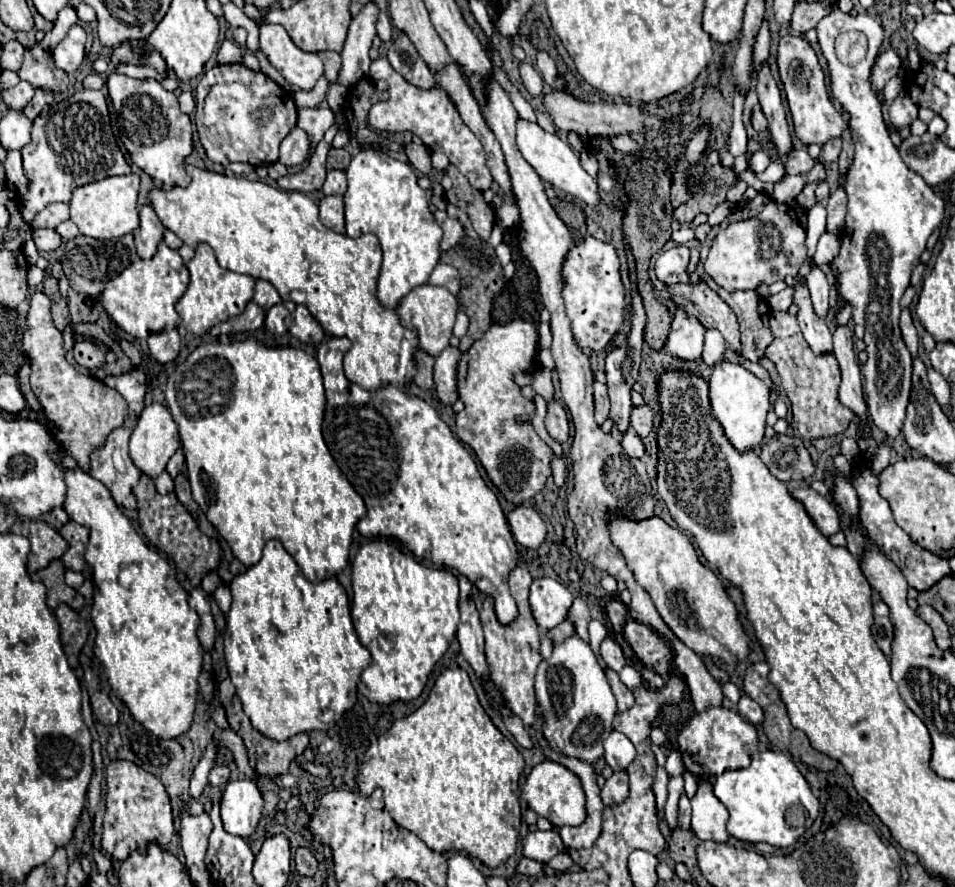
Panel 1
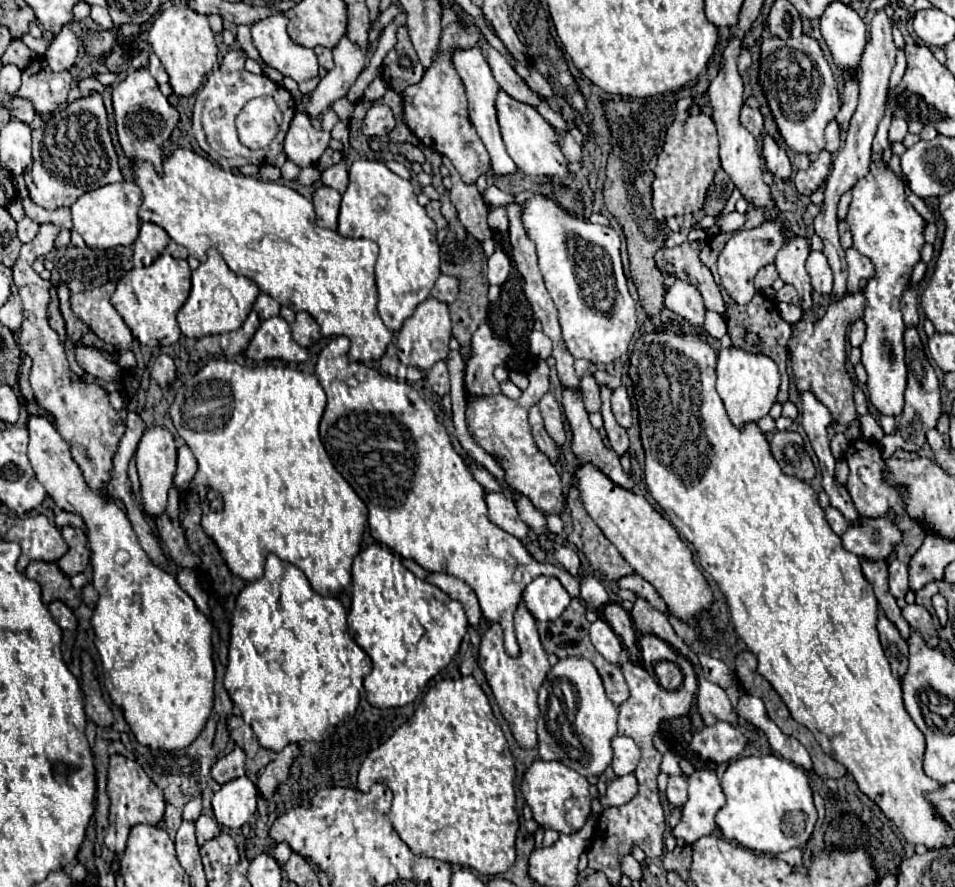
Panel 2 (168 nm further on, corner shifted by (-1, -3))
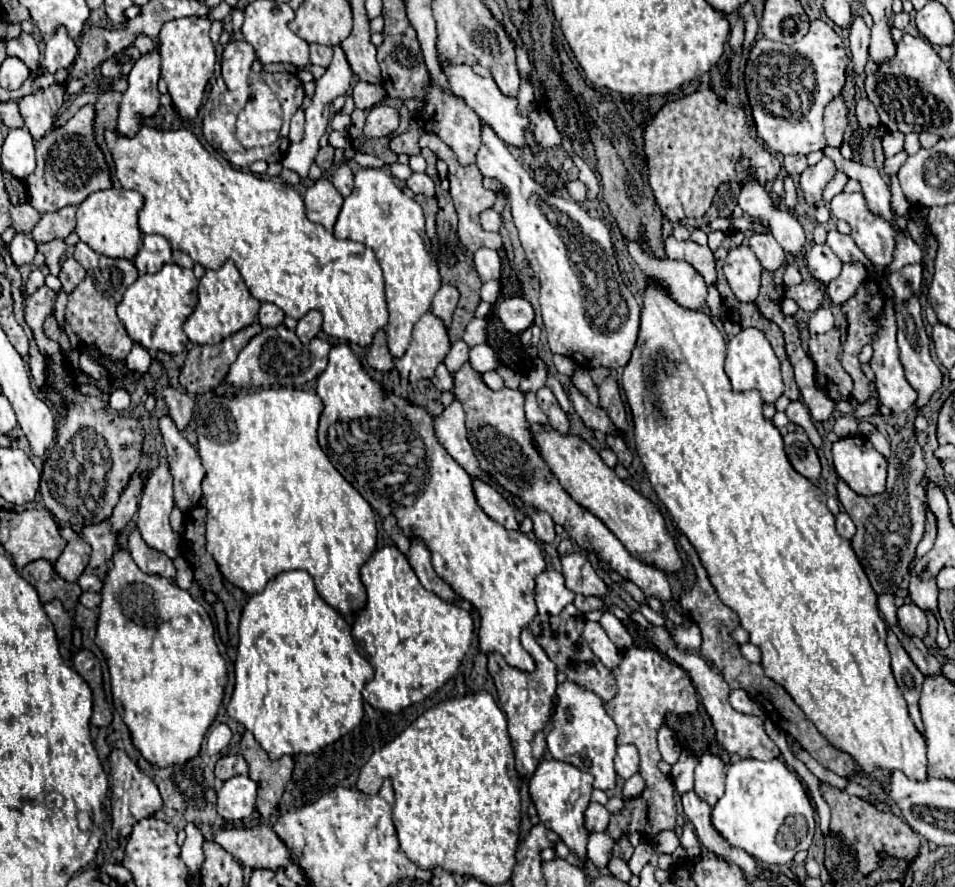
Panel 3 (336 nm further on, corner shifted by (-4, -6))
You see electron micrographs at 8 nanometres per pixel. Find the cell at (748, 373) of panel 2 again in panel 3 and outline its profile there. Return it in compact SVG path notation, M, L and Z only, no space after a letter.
M743 328L727 342L727 362L725 372L735 390L759 390L765 402L775 402L783 394L783 380L779 370L779 360L765 338L765 334L757 328Z

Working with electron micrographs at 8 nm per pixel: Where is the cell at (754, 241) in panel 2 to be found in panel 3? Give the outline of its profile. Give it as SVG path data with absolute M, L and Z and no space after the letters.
M741 244L739 248L731 250L723 272L725 278L733 290L733 294L741 302L753 302L759 294L759 284L761 284L761 264L757 256L751 252L747 244Z

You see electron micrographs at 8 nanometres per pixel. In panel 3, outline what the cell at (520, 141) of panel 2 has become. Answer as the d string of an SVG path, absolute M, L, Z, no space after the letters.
M449 60L441 62L441 70L443 70L443 74L447 76L449 88L453 90L453 94L459 96L459 98L481 118L483 124L491 126L503 142L507 142L507 144L511 144L511 146L517 146L517 148L523 148L525 152L535 152L535 150L537 150L535 136L525 130L525 128L529 126L527 116L521 116L521 114L517 112L517 100L503 96L493 78L481 78L481 76L477 76L477 74L471 70L471 66L467 66L467 64L453 64L453 62L449 62Z

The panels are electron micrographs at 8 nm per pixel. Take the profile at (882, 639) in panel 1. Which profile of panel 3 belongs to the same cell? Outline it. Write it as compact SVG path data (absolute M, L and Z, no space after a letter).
M887 630L887 648L891 652L891 668L893 668L893 676L897 680L899 690L903 692L903 698L909 706L909 714L911 720L915 724L915 728L923 734L923 724L921 724L921 714L919 714L919 696L921 696L921 688L925 682L925 676L919 672L919 668L909 660L909 654L903 650L899 638Z

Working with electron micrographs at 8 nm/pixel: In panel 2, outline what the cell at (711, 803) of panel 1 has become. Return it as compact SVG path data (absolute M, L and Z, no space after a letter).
M696 769L690 777L688 801L682 811L682 821L672 829L674 837L694 843L700 837L712 835L716 829L716 813L726 805L720 781L714 769Z

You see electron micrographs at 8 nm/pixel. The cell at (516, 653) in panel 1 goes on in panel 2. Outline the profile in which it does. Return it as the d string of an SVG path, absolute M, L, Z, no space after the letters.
M524 601L518 603L518 607L514 611L514 621L516 621L516 637L518 637L518 645L520 645L520 655L510 657L504 651L500 625L492 623L486 629L486 633L482 635L480 667L486 673L486 679L492 687L496 703L498 703L504 719L508 721L514 739L520 743L520 747L534 747L536 745L536 721L540 717L540 709L536 705L538 687L542 685L546 673L550 671L550 663L548 663L546 651L542 649L542 643L540 643L540 637L538 637L536 619L532 617L532 613L524 605Z

